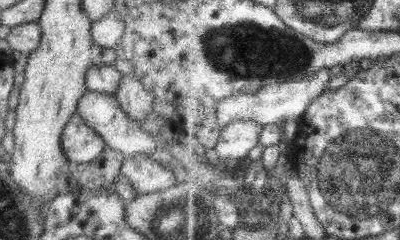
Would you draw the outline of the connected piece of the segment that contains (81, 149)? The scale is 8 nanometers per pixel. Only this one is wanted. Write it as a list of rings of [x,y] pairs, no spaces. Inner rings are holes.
[[[78,113],[63,126],[60,144],[66,160],[81,167],[94,160],[105,147],[102,137],[92,130]]]

